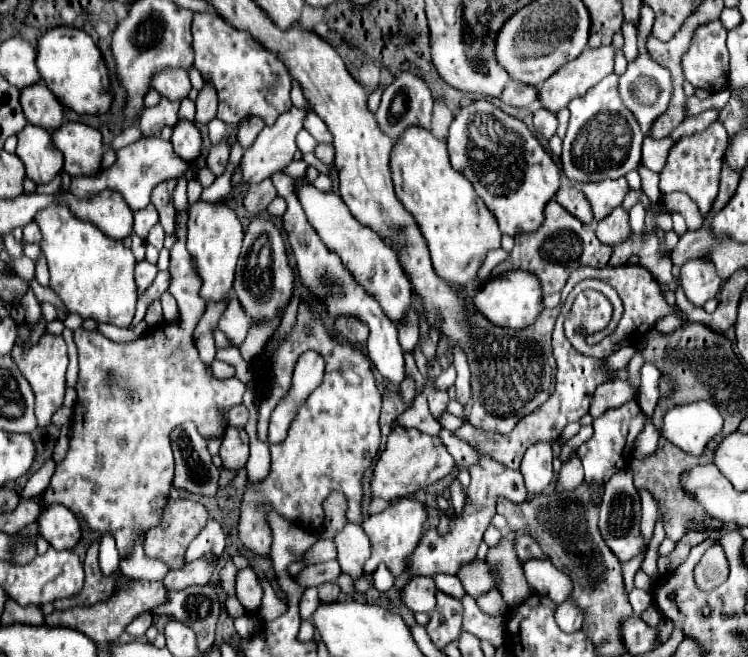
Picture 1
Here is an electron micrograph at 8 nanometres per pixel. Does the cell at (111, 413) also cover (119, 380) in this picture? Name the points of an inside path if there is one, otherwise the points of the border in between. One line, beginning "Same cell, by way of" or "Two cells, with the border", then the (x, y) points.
Same cell, by way of (119, 395)

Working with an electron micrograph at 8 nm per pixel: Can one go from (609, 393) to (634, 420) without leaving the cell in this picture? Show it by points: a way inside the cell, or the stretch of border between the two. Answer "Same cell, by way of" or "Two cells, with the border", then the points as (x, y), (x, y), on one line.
Two cells, with the border (593, 419), (601, 417), (602, 413), (605, 413), (608, 409), (619, 407), (620, 405), (626, 404), (628, 401), (631, 401), (632, 399), (636, 399)

